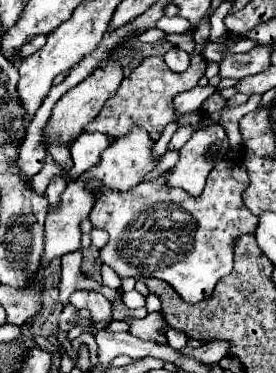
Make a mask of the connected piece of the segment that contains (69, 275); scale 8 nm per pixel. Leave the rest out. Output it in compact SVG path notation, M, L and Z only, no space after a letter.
M77 250L71 254L63 256L63 274L61 274L61 284L59 284L59 292L61 292L61 302L67 306L69 304L69 296L75 290L92 290L102 293L110 302L118 298L116 290L104 285L99 285L92 279L83 278L81 272L82 252Z

